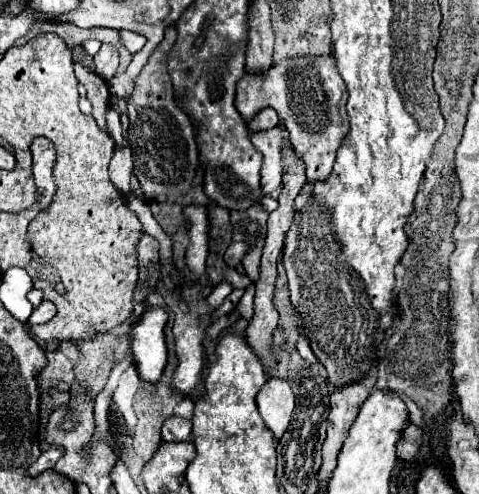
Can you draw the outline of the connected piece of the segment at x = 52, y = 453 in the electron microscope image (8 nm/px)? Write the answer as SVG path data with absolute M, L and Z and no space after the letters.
M48 448L46 452L42 452L40 454L40 458L26 470L28 472L28 476L30 478L36 478L38 474L42 474L44 470L50 470L50 468L54 468L54 464L58 462L58 458L62 456L62 452L58 450L58 448Z

